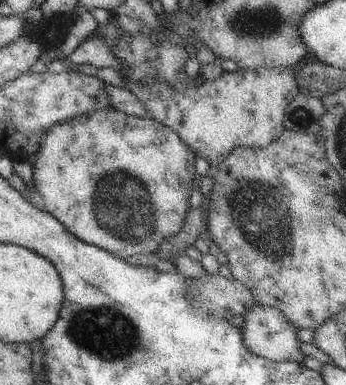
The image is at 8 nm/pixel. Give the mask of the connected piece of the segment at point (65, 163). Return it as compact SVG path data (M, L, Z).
M112 108L59 122L47 130L35 156L32 178L37 192L43 196L47 212L71 234L121 258L143 258L143 265L155 268L159 259L153 254L157 254L163 240L177 234L185 222L196 161L194 152L179 133L165 122Z

